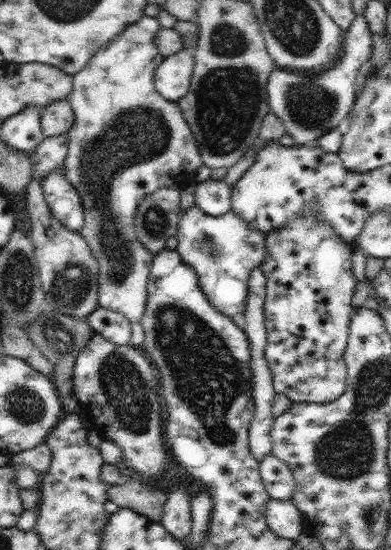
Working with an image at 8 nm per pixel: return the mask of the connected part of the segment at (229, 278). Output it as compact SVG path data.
M195 205L182 211L175 237L178 240L175 250L182 261L197 273L197 282L207 301L218 311L241 323L247 304L251 271L267 257L265 234L250 229L242 216L233 209L224 215L213 216Z

